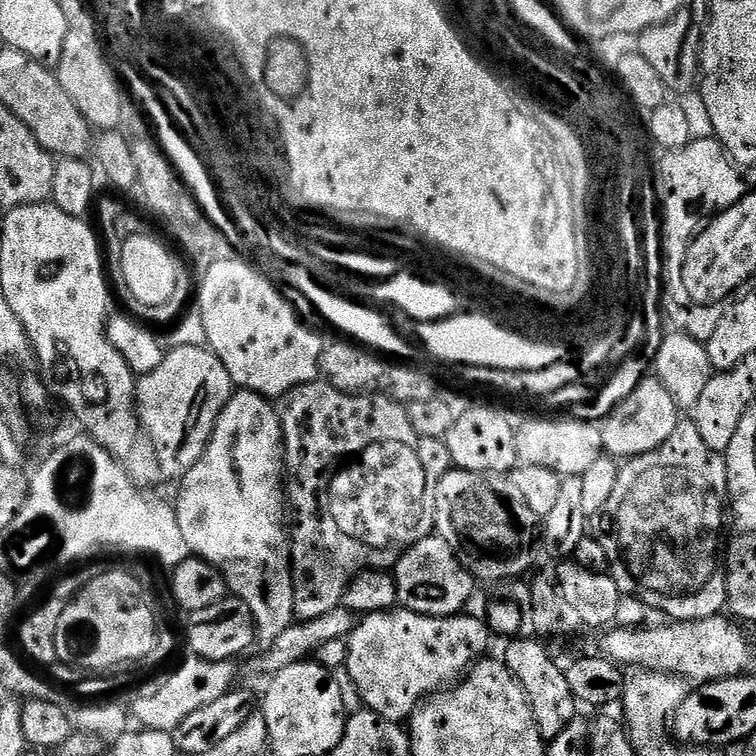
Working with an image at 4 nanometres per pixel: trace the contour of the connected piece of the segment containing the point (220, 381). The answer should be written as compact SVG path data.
M182 346L165 351L162 366L139 377L136 386L136 414L147 440L154 446L165 477L182 478L202 458L214 426L234 394L226 366L205 346Z

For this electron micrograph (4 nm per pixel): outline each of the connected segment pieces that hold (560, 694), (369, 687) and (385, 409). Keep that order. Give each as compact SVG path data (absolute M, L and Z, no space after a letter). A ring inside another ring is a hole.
M512 638L507 641L508 649L505 650L504 656L502 655L502 662L522 686L530 702L530 710L534 710L534 722L538 722L540 737L547 742L558 738L558 734L562 734L562 730L566 730L566 726L570 726L570 722L577 719L578 702L570 690L567 671L556 665L555 658L548 653L548 648L544 645L547 643L536 638L522 639Z
M395 607L387 612L361 615L347 638L348 662L346 673L364 699L363 707L382 718L397 722L407 721L425 699L455 685L473 664L485 655L490 629L483 619L469 614L454 616L423 616L407 608Z
M321 378L314 382L306 382L302 386L294 386L294 390L290 390L285 396L279 397L278 411L280 413L280 425L284 431L284 466L286 469L286 500L290 505L290 512L296 515L296 525L290 528L290 543L292 546L292 585L296 593L294 594L294 610L296 611L296 620L303 622L313 620L314 618L322 618L322 614L330 614L330 610L341 607L344 603L344 595L348 589L348 582L352 577L357 576L360 572L369 570L388 570L396 565L397 562L404 557L404 552L410 550L418 542L422 542L425 538L433 535L436 526L436 499L438 498L438 482L442 482L442 478L453 467L452 459L448 453L448 446L444 440L435 440L434 438L422 438L422 434L418 434L418 430L414 430L414 422L410 422L410 414L407 407L399 404L397 400L393 400L387 394L353 394L343 392L328 383L327 380Z

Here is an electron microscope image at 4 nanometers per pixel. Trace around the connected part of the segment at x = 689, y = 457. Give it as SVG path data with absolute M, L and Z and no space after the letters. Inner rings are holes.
M682 422L658 450L633 456L620 464L614 491L595 517L594 535L602 542L602 550L606 550L610 575L616 579L621 593L642 598L649 609L665 612L669 621L701 620L721 615L728 603L728 570L720 535L723 532L725 535L729 512L728 475L723 455L702 442L696 424Z

